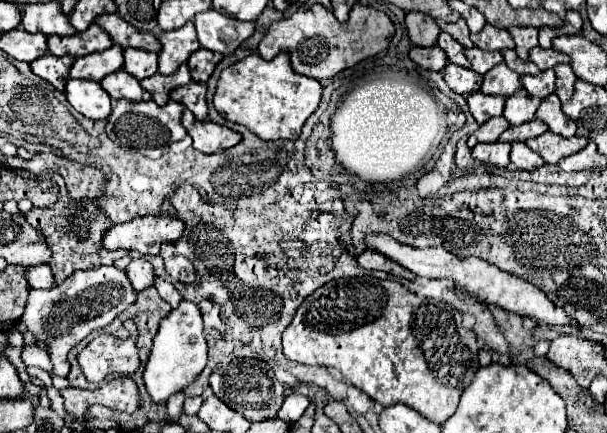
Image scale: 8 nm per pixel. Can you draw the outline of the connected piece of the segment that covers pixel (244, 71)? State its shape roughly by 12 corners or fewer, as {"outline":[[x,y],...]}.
{"outline":[[289,53],[221,71],[215,109],[261,139],[297,139],[321,103]]}

